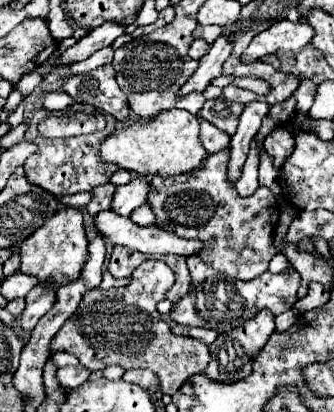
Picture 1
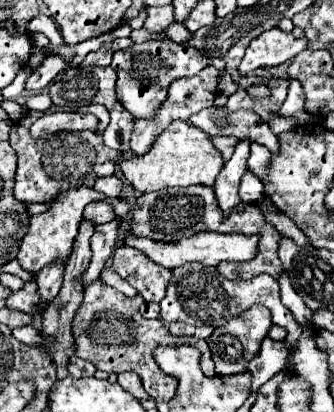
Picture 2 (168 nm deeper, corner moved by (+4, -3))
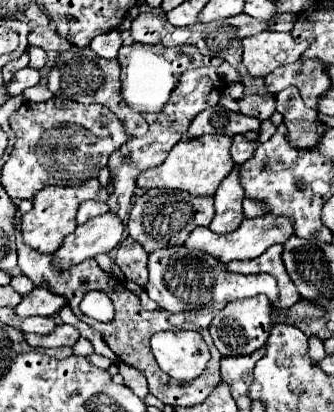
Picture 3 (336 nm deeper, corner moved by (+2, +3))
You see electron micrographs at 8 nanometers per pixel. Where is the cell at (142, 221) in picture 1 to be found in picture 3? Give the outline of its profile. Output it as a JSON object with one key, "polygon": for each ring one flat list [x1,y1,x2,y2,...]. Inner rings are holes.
{"polygon":[[89,179,77,187,45,187,43,191,35,195,33,209,21,217,23,243,43,255,51,255,55,249,59,249,63,239,75,231,77,227,75,215,77,215,79,205,87,199,97,199,105,203,107,197,109,197,109,189,103,187,97,179]]}

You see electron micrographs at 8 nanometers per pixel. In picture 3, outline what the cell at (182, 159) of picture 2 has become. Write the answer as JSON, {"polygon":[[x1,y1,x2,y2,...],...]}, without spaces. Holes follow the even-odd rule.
{"polygon":[[207,135,207,137,185,137,173,145,165,163,157,165,155,169,147,169,139,175,137,185,141,189,183,189,191,195,215,195,223,177,229,175,233,169,233,161,229,155,231,137,227,135]]}

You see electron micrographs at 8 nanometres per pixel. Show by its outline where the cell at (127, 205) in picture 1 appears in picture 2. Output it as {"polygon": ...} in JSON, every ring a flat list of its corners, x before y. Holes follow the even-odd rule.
{"polygon":[[101,201,87,205,87,207,85,207,85,211,83,211,83,219,91,221,93,225,107,223,107,221,109,221,109,219,113,219,113,217,115,217,115,213,113,213,111,205,107,205,107,203,101,203]]}

